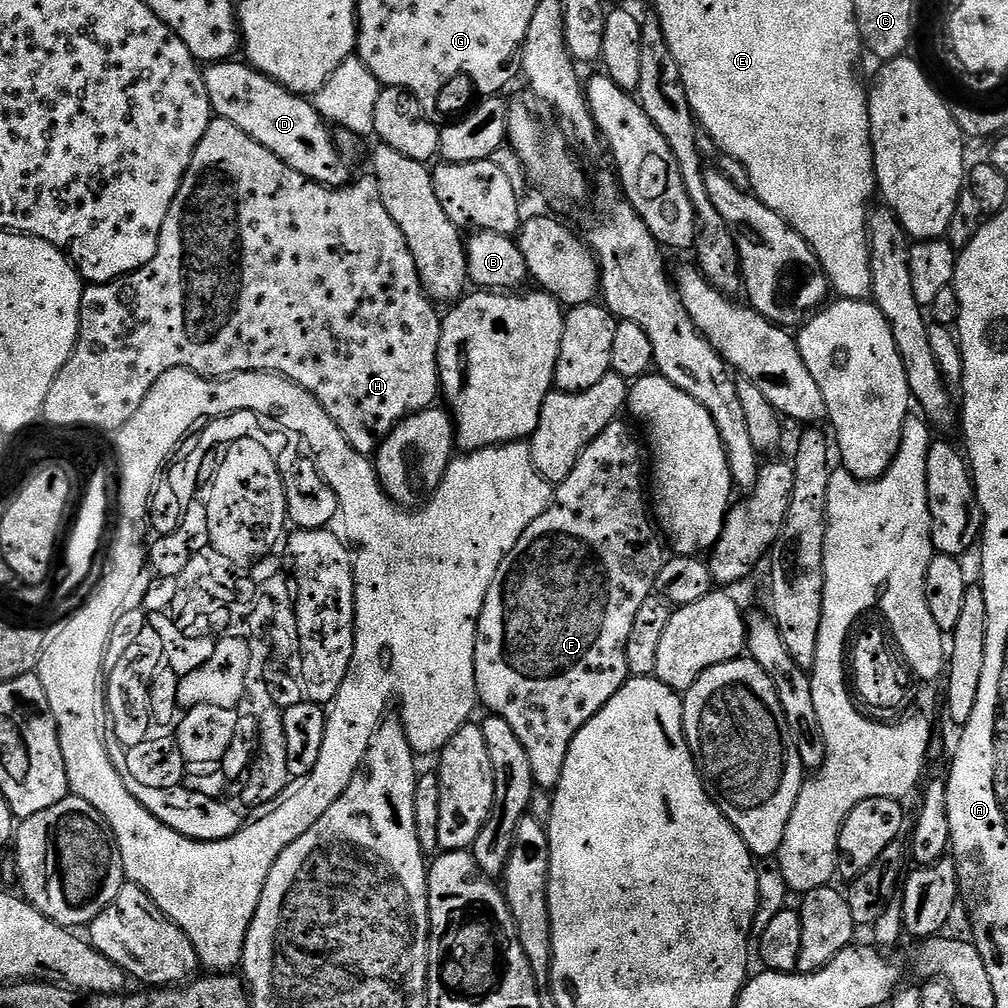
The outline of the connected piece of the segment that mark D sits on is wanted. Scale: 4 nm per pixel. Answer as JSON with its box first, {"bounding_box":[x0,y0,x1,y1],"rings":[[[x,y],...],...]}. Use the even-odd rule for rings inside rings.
{"bounding_box":[203,62,353,188],"rings":[[[212,62],[203,69],[206,94],[219,119],[234,122],[238,130],[282,158],[290,170],[298,170],[298,174],[314,182],[342,188],[353,179],[349,161],[336,148],[333,129],[320,117],[311,99],[283,88],[247,62],[232,63],[236,62]]]}

